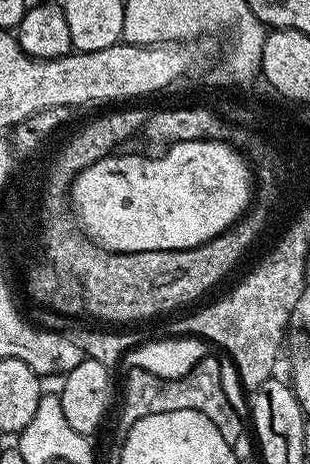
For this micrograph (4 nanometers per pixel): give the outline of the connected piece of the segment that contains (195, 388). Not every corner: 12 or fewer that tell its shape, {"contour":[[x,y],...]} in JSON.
{"contour":[[222,363],[175,379],[127,372],[119,432],[152,413],[204,413],[230,444],[244,432]]}

